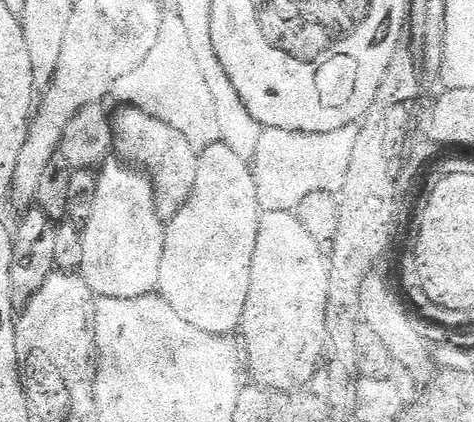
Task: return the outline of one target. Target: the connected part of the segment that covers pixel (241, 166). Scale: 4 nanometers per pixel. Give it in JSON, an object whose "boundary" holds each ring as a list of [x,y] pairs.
{"boundary":[[[217,141],[207,144],[196,156],[196,172],[194,173],[194,185],[190,189],[190,193],[186,197],[186,201],[182,205],[182,209],[178,209],[178,213],[174,213],[172,219],[167,220],[164,229],[164,244],[162,245],[162,262],[158,264],[158,281],[156,282],[156,291],[158,295],[168,302],[168,307],[181,319],[184,323],[189,323],[189,328],[195,329],[197,332],[203,333],[205,336],[212,335],[228,335],[237,330],[242,321],[242,309],[246,305],[246,293],[250,290],[250,261],[254,258],[254,237],[258,237],[258,225],[262,208],[258,200],[256,200],[256,190],[254,189],[254,181],[252,180],[252,169],[249,160],[245,158],[241,152],[235,147],[231,147],[229,143]]]}

